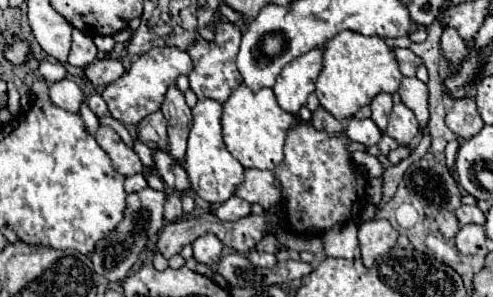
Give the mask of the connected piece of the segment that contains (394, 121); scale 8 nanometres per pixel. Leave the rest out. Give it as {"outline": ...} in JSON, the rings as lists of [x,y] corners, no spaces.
{"outline":[[[401,102],[393,106],[391,116],[389,116],[389,126],[385,132],[399,144],[409,144],[413,136],[419,132],[419,122],[415,114]]]}

